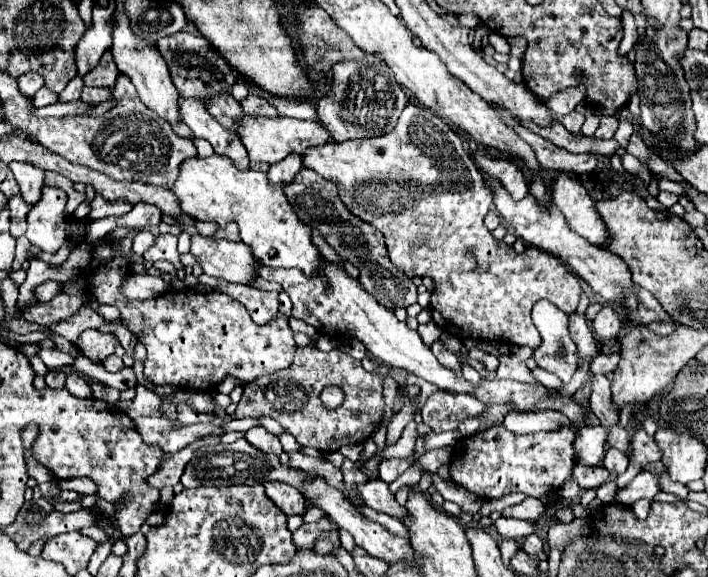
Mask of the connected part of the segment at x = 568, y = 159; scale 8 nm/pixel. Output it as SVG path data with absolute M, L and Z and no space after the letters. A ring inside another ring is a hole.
M493 105L493 109L501 115L501 119L511 125L515 129L515 133L519 137L523 137L535 151L535 157L539 161L539 165L543 169L549 169L549 171L567 171L567 173L589 173L595 169L597 165L597 157L593 153L569 153L561 147L555 147L553 143L545 141L543 137L537 137L533 135L529 129L521 127L515 119L509 117L507 109L501 107L501 105Z

